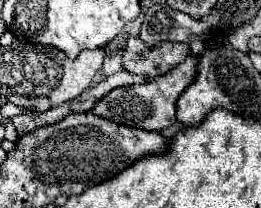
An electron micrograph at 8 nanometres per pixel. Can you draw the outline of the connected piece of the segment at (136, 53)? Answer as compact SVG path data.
M129 38L127 48L123 52L123 68L153 80L157 76L167 74L187 56L189 56L187 44L169 42L169 44L161 44L161 48L151 48L149 52L145 52L145 48L141 48L139 38Z

